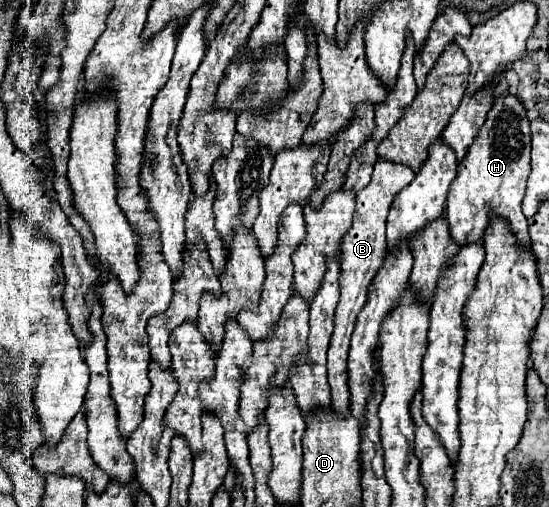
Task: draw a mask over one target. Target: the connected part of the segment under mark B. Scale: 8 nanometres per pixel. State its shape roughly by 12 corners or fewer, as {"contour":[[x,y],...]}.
{"contour":[[377,158],[339,248],[341,298],[327,368],[333,408],[349,412],[345,356],[381,268],[385,220],[415,172]]}

